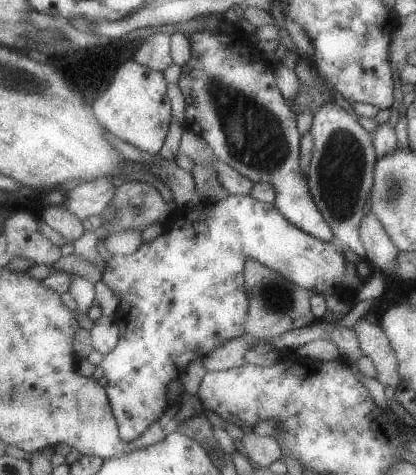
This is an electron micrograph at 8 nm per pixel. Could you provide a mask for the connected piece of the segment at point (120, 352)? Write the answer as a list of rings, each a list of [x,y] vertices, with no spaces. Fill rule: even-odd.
[[[252,195],[249,196],[235,196],[223,200],[223,202],[216,202],[209,204],[208,202],[200,203],[197,207],[175,207],[175,215],[166,224],[166,232],[151,242],[145,242],[143,247],[137,254],[133,256],[117,256],[115,255],[107,266],[104,282],[115,291],[116,294],[121,296],[121,307],[116,319],[122,331],[122,340],[119,346],[115,348],[114,352],[104,356],[100,366],[105,370],[106,377],[108,378],[109,386],[108,394],[112,401],[116,418],[118,419],[121,429],[121,436],[129,442],[133,442],[147,433],[151,429],[151,424],[161,420],[165,416],[165,412],[171,407],[171,400],[169,400],[169,386],[173,380],[182,379],[185,370],[191,366],[191,362],[195,360],[203,360],[207,354],[235,338],[245,336],[247,334],[247,318],[249,318],[249,308],[251,307],[251,300],[249,300],[249,292],[247,292],[247,261],[250,258],[262,260],[265,266],[281,272],[283,276],[289,278],[291,282],[299,284],[302,288],[311,290],[311,293],[321,292],[321,294],[337,294],[339,288],[347,287],[347,256],[343,252],[343,248],[338,242],[323,242],[319,238],[315,238],[313,234],[307,234],[305,230],[301,230],[279,210],[275,204],[265,203],[261,200],[255,199]]]

